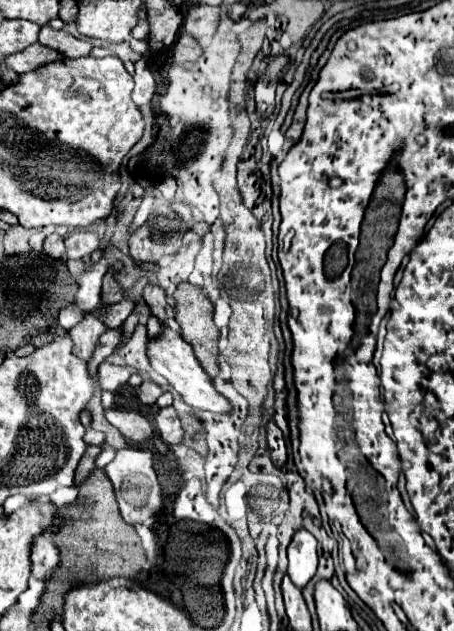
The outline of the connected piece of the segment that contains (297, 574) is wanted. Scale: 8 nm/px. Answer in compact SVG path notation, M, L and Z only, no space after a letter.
M305 529L297 531L287 549L287 555L289 555L287 573L289 573L291 581L299 589L303 589L317 571L317 539Z

